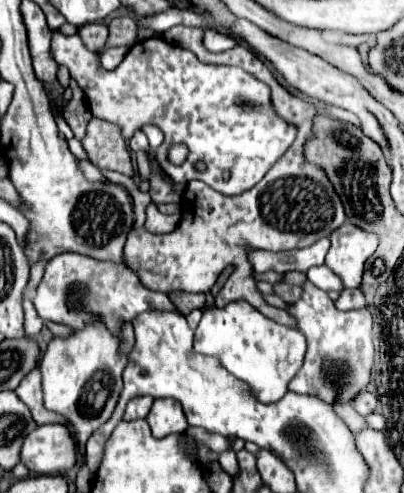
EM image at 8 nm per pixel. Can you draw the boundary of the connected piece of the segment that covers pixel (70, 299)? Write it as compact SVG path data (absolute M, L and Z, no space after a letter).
M59 253L47 261L45 273L37 287L37 295L33 303L37 313L45 321L55 321L71 329L81 329L87 321L91 321L91 315L99 315L101 321L113 333L121 333L121 321L131 321L143 311L175 309L167 293L147 289L139 281L137 273L133 273L129 267L103 263L79 253Z

